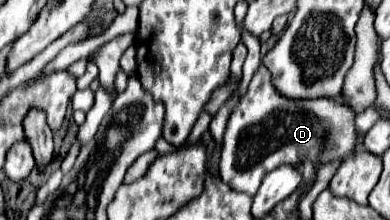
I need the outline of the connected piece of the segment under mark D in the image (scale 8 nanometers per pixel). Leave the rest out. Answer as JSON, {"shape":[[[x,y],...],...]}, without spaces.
{"shape":[[[264,66],[258,68],[254,74],[246,96],[240,100],[240,104],[232,110],[228,118],[228,126],[224,132],[224,144],[222,144],[222,156],[220,156],[220,178],[224,184],[238,192],[246,192],[254,196],[268,172],[282,164],[302,164],[302,160],[308,156],[312,162],[318,160],[318,152],[324,154],[322,164],[344,158],[352,154],[356,146],[356,126],[350,124],[350,112],[342,108],[342,104],[336,104],[330,98],[318,98],[318,100],[286,100],[278,92],[274,92],[274,86],[270,82],[270,72],[266,72]]]}

